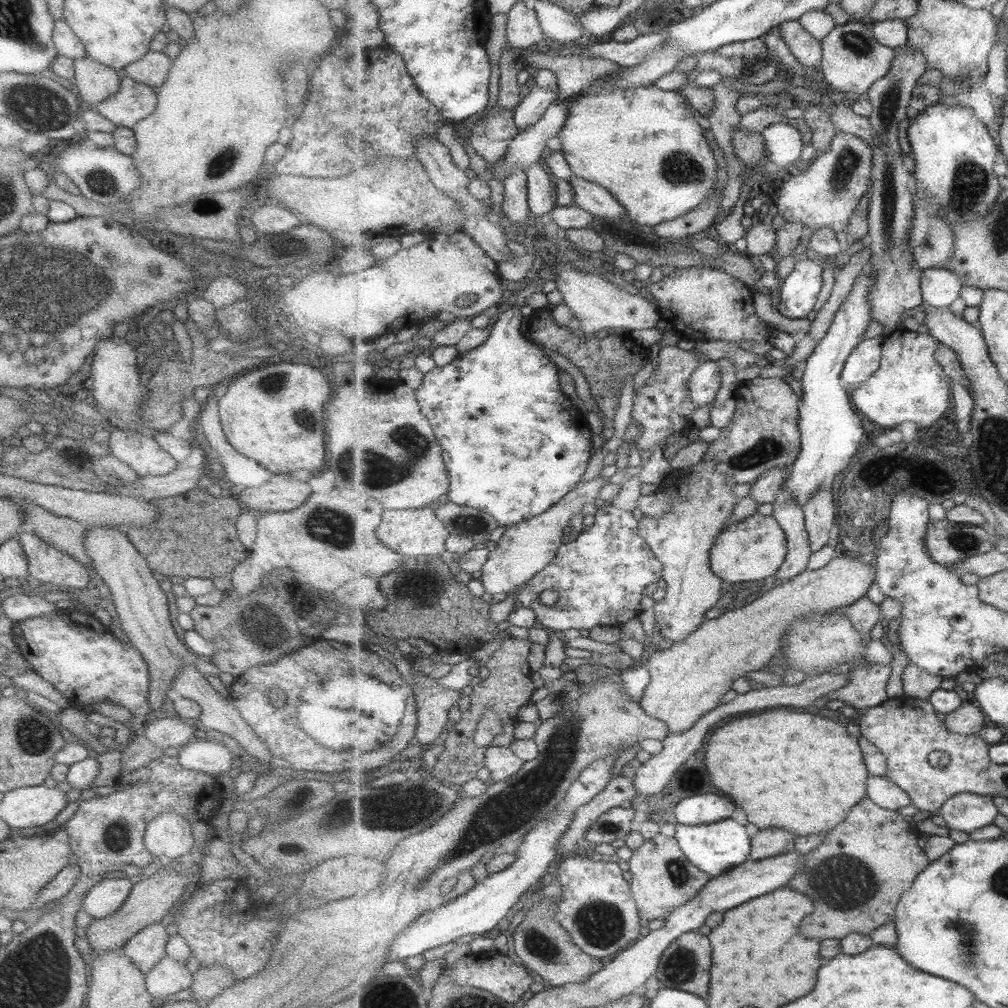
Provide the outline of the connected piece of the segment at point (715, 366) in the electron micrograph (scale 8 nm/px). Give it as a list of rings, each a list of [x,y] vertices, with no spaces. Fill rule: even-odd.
[[[705,360],[690,379],[690,396],[696,406],[708,406],[718,398],[722,389],[722,373],[718,361]]]

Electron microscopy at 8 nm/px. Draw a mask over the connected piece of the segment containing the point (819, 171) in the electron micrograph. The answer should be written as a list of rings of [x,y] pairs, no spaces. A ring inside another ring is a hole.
[[[839,130],[832,149],[826,154],[818,154],[802,171],[794,172],[794,176],[784,184],[778,201],[779,213],[787,222],[806,224],[813,233],[820,229],[832,227],[836,233],[849,232],[851,219],[856,215],[866,193],[871,189],[874,178],[875,153],[873,146],[856,134],[848,134]]]

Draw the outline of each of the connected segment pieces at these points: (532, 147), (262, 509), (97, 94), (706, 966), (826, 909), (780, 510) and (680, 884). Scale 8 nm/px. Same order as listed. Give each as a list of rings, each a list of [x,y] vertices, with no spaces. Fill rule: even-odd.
[[[559,100],[546,112],[537,125],[528,127],[521,132],[510,146],[508,157],[496,165],[504,164],[502,170],[493,173],[494,179],[506,182],[506,179],[514,173],[516,167],[524,167],[526,172],[545,158],[546,141],[560,137],[562,126],[568,121],[570,115],[569,103],[571,100]]]
[[[290,474],[271,476],[268,484],[260,488],[246,488],[242,491],[242,502],[252,506],[250,511],[256,514],[272,513],[276,510],[288,512],[302,506],[312,494],[310,484],[300,482],[300,478]]]
[[[88,56],[74,60],[74,71],[74,90],[80,94],[84,107],[98,105],[120,91],[121,79],[116,70]]]
[[[699,931],[683,934],[678,940],[666,949],[662,955],[662,964],[657,972],[657,978],[668,988],[684,990],[709,998],[712,992],[712,954],[714,948],[711,938]]]
[[[866,796],[838,828],[827,833],[824,842],[807,854],[806,867],[790,881],[790,888],[810,896],[817,906],[814,916],[802,926],[802,934],[816,940],[838,938],[842,941],[852,933],[870,935],[886,923],[896,923],[898,905],[932,862],[927,850],[920,848],[920,837],[921,833],[911,819],[899,811],[882,808],[872,797]]]
[[[782,494],[774,504],[774,516],[780,521],[789,538],[789,558],[775,577],[778,584],[791,581],[807,572],[812,558],[812,542],[808,532],[804,505],[792,496]]]
[[[656,834],[642,848],[632,853],[628,861],[632,873],[632,892],[638,902],[640,918],[645,923],[658,918],[670,919],[680,907],[696,898],[713,878],[690,860],[675,836]]]

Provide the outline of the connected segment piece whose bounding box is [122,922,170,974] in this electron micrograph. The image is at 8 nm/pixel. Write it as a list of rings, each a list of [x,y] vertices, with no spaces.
[[[156,922],[156,924],[145,926],[126,941],[122,950],[140,971],[146,974],[164,956],[167,956],[166,947],[169,937],[165,926],[161,922]]]

